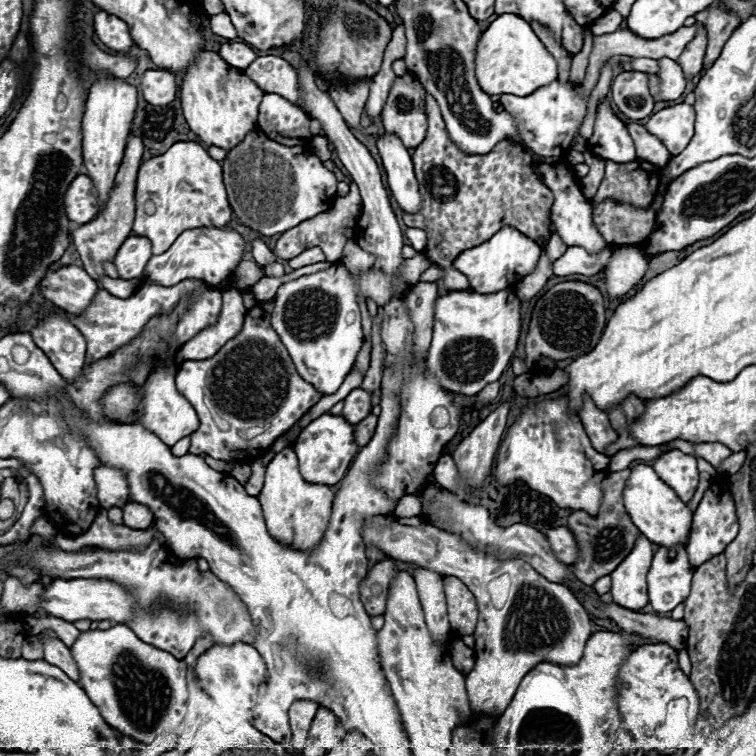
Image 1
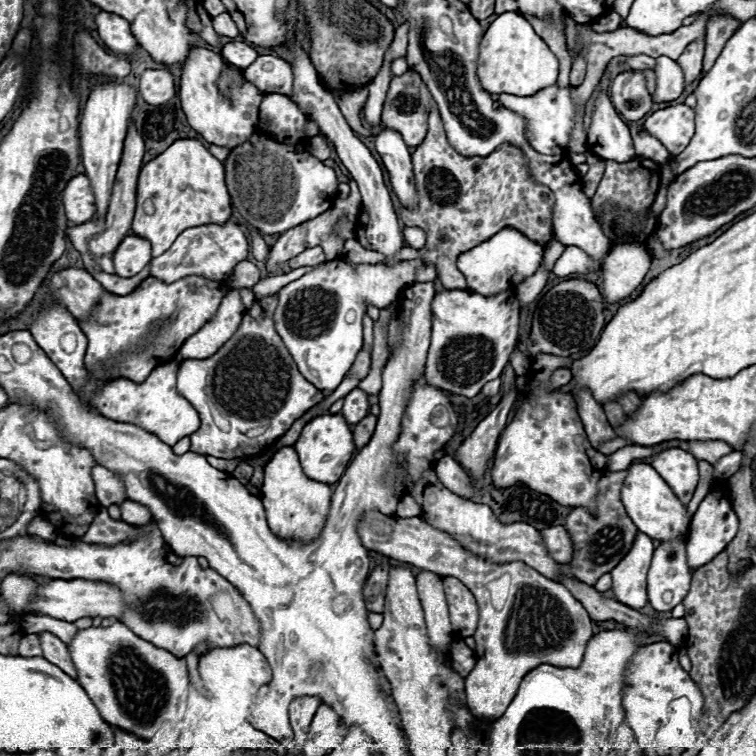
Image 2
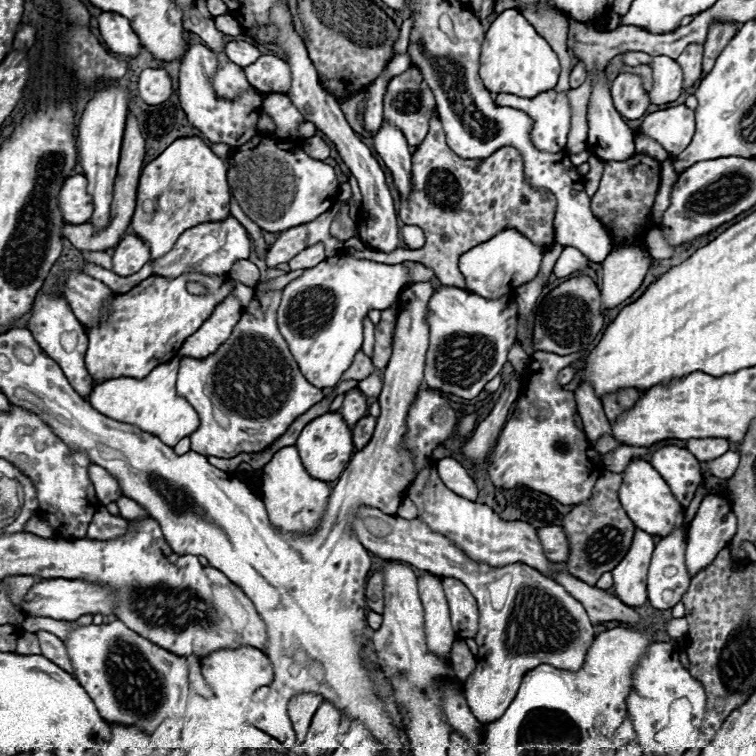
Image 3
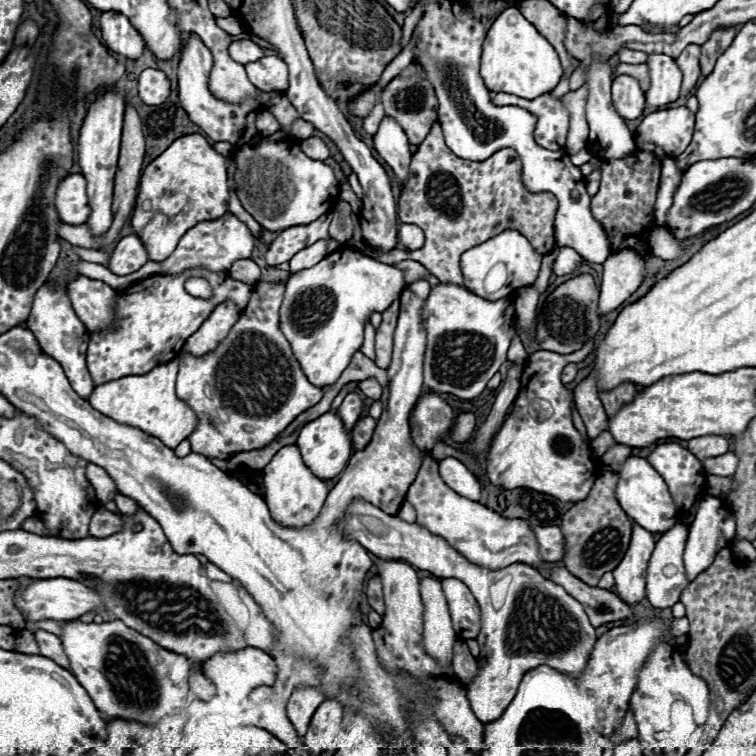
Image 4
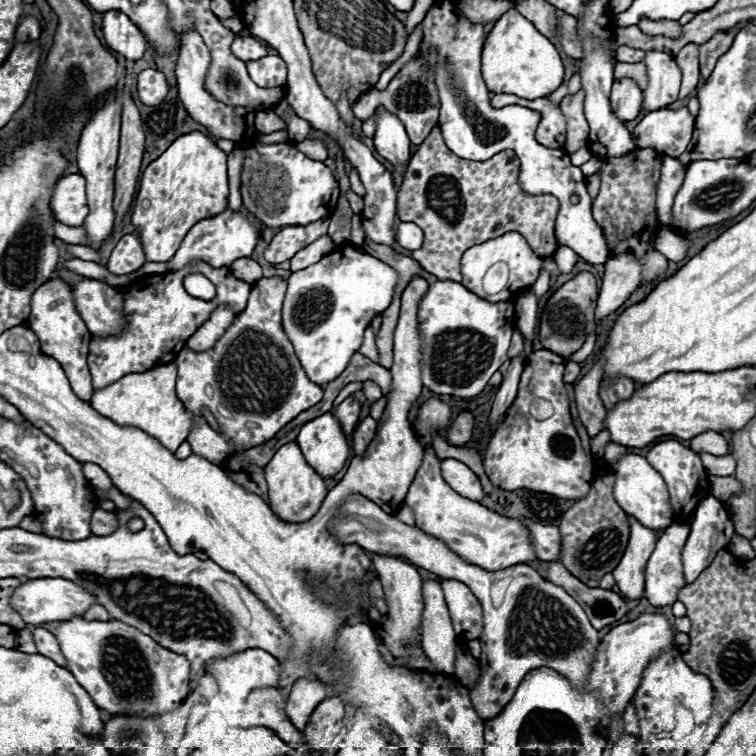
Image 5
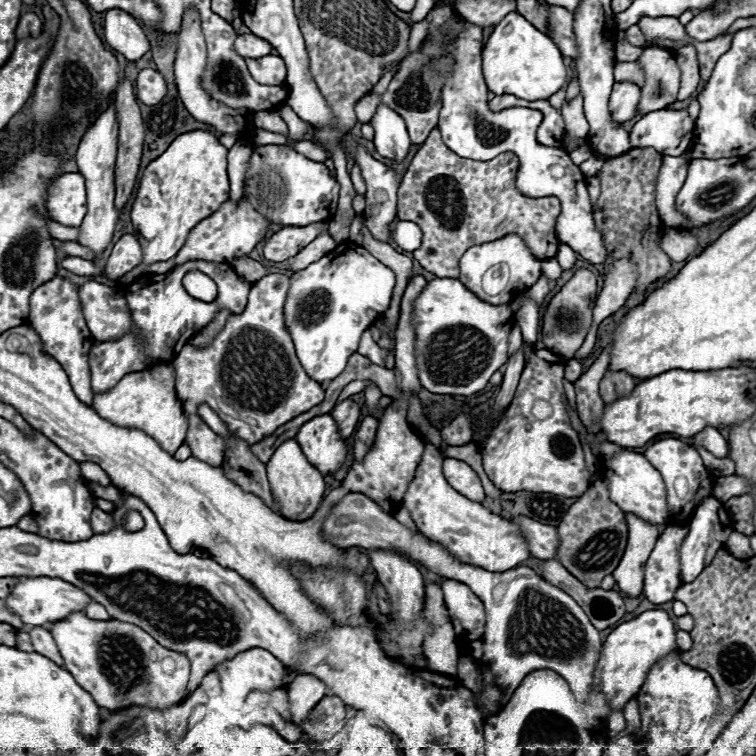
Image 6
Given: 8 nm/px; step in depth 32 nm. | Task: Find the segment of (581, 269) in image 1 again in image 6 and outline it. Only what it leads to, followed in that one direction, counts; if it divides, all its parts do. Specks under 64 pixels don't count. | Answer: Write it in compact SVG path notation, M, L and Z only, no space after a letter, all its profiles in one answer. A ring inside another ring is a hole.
M560 244L556 256L558 256L558 262L560 262L562 270L570 270L570 268L574 266L574 262L576 262L576 254L574 254L574 250L572 250L570 246L566 246L566 244Z

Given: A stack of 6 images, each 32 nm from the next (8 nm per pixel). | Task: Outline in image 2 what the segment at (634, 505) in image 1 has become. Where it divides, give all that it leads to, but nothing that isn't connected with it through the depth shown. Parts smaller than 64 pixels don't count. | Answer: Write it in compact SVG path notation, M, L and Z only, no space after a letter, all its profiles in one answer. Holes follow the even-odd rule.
M634 462L628 468L628 476L624 480L622 492L620 492L622 504L632 518L632 522L638 526L640 532L648 534L654 540L672 540L676 536L686 536L690 526L690 516L686 512L686 506L674 496L670 486L660 478L660 474L646 462Z

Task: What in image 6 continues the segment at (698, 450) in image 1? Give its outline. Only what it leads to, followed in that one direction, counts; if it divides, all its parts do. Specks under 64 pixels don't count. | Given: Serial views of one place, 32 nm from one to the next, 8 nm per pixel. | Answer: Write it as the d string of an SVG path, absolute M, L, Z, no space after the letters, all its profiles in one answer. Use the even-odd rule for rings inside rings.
M712 426L704 428L704 432L698 432L694 436L694 444L692 446L704 446L716 458L728 456L728 442L726 442L726 438L716 428L712 428Z

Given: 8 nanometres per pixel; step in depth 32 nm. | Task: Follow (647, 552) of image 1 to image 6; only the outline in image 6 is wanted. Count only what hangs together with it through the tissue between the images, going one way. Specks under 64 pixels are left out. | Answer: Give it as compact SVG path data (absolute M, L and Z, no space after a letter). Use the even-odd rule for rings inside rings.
M626 512L626 522L628 546L612 576L616 578L620 592L624 592L626 596L640 596L644 584L644 564L660 536L660 528L632 512Z

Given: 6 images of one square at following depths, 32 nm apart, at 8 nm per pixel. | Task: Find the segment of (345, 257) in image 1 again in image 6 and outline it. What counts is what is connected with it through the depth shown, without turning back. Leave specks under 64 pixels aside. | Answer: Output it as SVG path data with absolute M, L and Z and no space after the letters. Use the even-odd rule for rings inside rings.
M438 130L430 132L430 136L422 144L422 148L412 158L412 162L402 178L400 192L398 192L398 196L400 196L398 218L416 222L424 234L422 246L413 252L413 257L422 264L422 268L432 272L434 276L458 278L458 260L462 258L462 254L468 248L472 248L476 244L500 240L508 234L518 234L538 260L548 260L548 258L556 256L560 242L554 234L554 226L556 226L556 218L560 212L560 202L554 196L536 198L536 200L522 196L514 186L516 172L518 172L518 158L512 152L500 154L488 162L468 160L468 158L456 156L442 142Z

